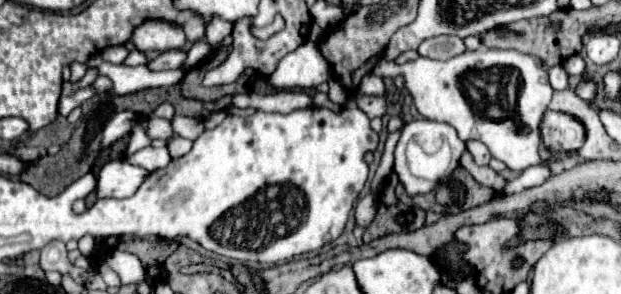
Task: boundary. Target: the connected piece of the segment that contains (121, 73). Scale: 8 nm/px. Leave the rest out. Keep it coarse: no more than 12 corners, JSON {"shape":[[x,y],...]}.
{"shape":[[99,54],[85,60],[113,80],[113,94],[141,92],[180,82],[183,68],[155,72],[115,66]]}

